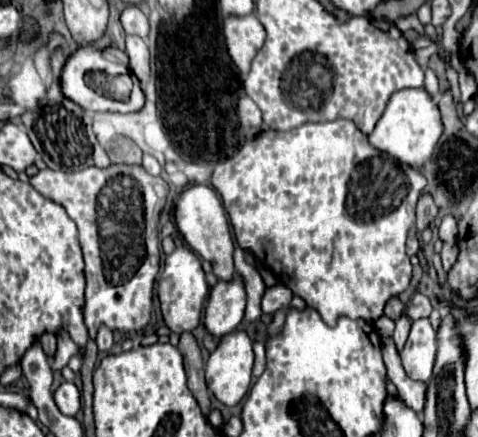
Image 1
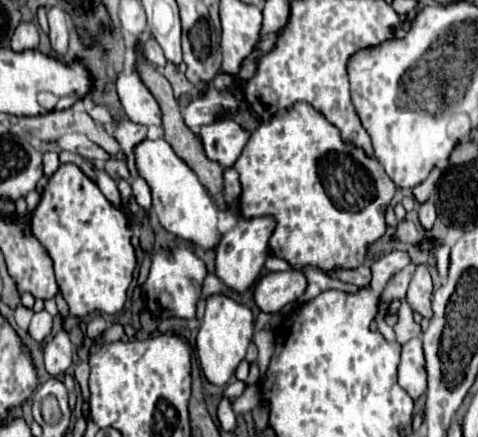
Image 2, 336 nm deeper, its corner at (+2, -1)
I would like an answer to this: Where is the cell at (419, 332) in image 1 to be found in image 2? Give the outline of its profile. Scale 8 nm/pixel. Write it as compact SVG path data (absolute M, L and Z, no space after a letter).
M412 338L402 346L398 382L414 400L418 400L426 392L426 368L420 338Z

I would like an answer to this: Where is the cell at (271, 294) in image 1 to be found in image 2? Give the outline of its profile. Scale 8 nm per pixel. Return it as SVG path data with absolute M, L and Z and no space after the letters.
M300 270L268 272L258 280L254 288L254 298L262 312L274 314L288 302L298 300L304 294L306 286L306 276Z

